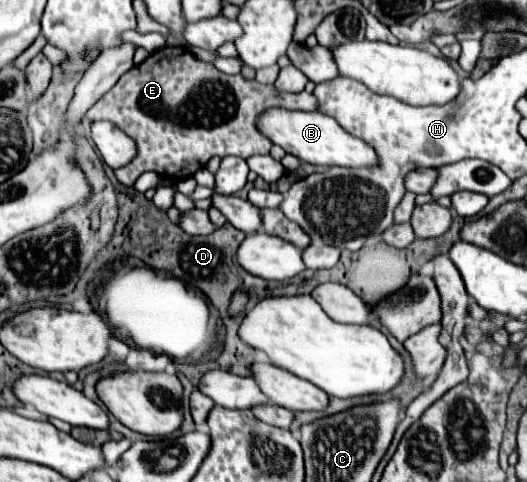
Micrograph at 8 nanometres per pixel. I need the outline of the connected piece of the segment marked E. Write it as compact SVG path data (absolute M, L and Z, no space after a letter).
M160 48L142 64L124 72L124 76L86 112L86 118L90 122L108 120L136 142L136 158L114 172L124 186L132 186L138 176L148 170L158 172L162 178L168 176L172 180L184 180L194 176L198 168L204 168L212 156L240 156L246 160L254 154L270 154L272 140L262 136L256 126L258 116L270 108L314 112L318 110L318 100L308 92L288 94L278 92L272 86L262 86L256 80L244 80L240 74L228 76L210 64L200 62L188 48Z

